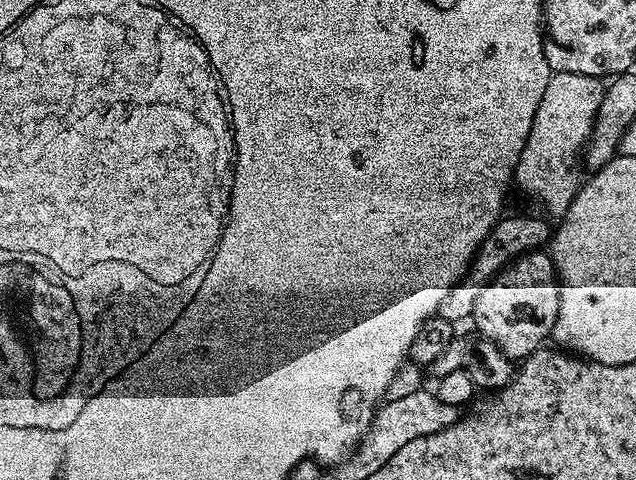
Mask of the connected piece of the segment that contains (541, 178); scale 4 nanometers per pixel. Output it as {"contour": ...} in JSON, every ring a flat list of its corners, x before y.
{"contour":[[553,72,550,82,546,82,542,102,538,102,538,114,534,114,534,126,530,126,530,138,526,138,526,146,518,158,514,184,530,199,537,200,549,212,549,217,563,217,582,187,581,153,592,137,605,87,601,77,569,72]]}

